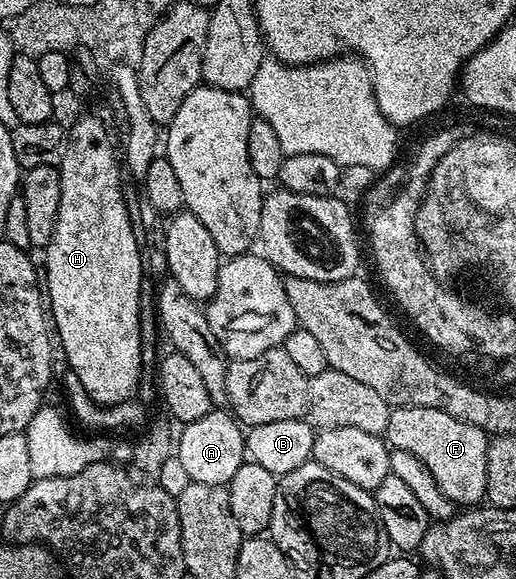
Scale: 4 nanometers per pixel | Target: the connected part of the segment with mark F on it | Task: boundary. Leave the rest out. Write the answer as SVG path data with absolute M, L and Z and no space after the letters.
M392 407L385 439L392 449L409 450L429 466L437 486L456 506L475 506L487 494L488 433L432 408Z

